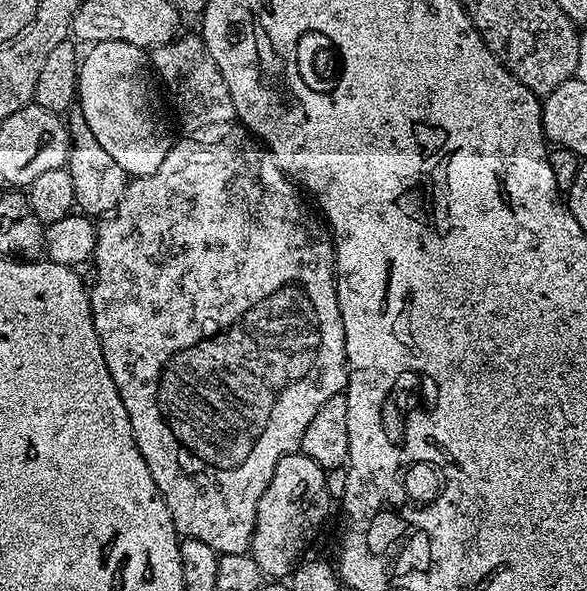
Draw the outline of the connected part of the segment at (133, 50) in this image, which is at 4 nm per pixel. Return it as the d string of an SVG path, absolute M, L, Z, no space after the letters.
M103 41L102 43L94 43L88 48L89 52L84 52L83 58L79 63L79 72L77 74L77 99L79 100L79 109L81 114L87 121L91 133L95 133L95 139L99 141L99 145L103 145L103 149L107 149L107 153L111 153L111 157L118 165L123 165L123 169L131 177L140 177L142 175L153 175L155 169L159 169L159 165L163 165L163 161L167 157L167 153L175 142L174 136L169 136L169 127L165 124L165 111L161 108L162 88L159 86L158 80L155 78L154 68L151 66L151 59L147 56L146 48L136 47L135 45L127 45L127 41Z

